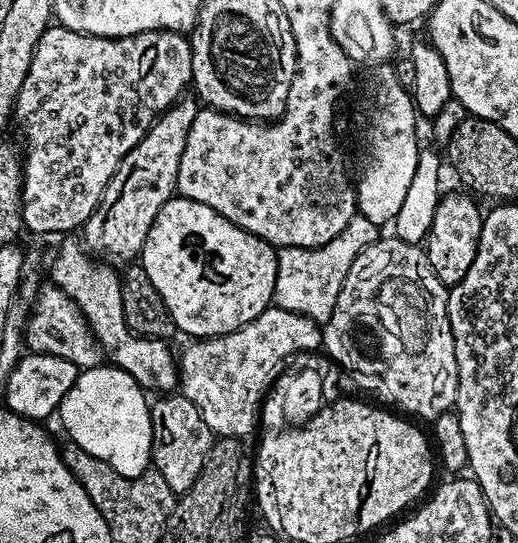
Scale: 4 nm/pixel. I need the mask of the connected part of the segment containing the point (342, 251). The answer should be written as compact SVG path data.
M358 212L353 215L351 224L347 224L347 228L343 228L343 232L339 232L339 236L335 236L335 240L331 240L326 246L316 246L314 250L294 246L278 249L272 305L299 312L318 324L325 323L335 308L335 300L339 300L339 292L351 264L355 263L365 248L375 244L378 238L379 227L371 224L367 216Z

